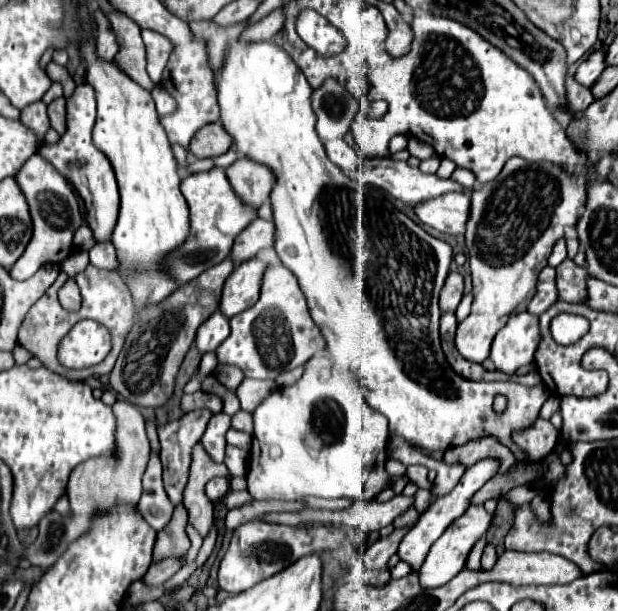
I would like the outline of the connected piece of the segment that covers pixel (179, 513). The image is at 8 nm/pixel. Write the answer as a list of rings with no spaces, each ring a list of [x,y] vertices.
[[[183,504],[175,506],[175,514],[173,520],[157,534],[157,542],[155,542],[155,552],[153,552],[153,562],[159,560],[161,556],[183,556],[191,542],[185,534],[185,526],[187,526],[187,510]]]

